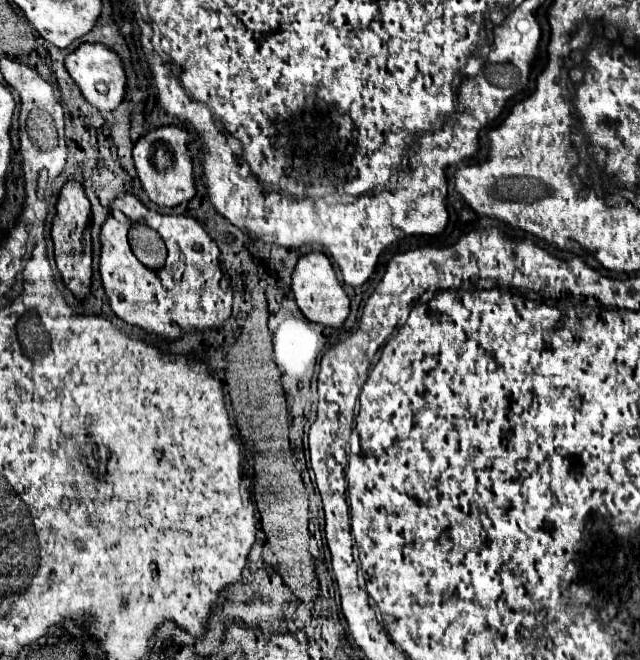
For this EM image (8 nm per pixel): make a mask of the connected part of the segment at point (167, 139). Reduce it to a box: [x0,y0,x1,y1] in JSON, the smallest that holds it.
[134,126,196,208]

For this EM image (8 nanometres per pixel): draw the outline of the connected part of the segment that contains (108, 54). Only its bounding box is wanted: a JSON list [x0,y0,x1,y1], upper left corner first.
[66,44,128,112]

